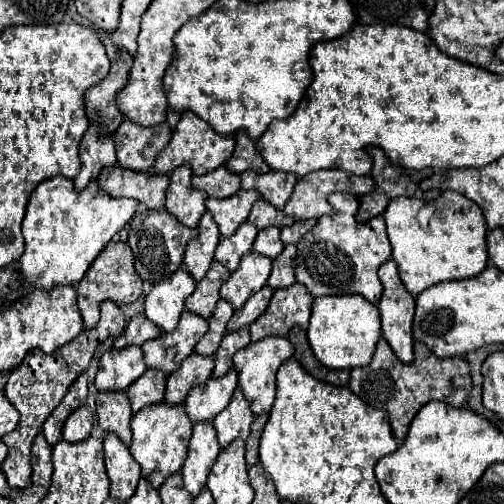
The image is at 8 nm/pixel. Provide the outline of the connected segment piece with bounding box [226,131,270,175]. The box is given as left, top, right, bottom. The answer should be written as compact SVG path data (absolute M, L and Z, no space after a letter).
M246 131L236 133L236 149L234 149L234 155L230 157L230 161L226 163L226 167L230 171L236 171L238 175L248 171L248 169L258 171L258 173L270 171L268 163L260 157L260 153L254 147L254 141L248 137Z

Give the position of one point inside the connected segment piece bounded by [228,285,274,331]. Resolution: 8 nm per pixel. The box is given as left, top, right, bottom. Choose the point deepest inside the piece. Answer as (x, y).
(253, 308)

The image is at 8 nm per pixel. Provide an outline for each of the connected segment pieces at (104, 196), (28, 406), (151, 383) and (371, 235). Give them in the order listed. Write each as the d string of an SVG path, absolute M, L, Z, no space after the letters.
M56 175L38 185L38 189L30 195L26 215L22 221L22 235L26 241L26 251L18 261L20 273L24 273L24 291L34 289L52 289L56 285L74 285L78 283L98 253L110 243L110 239L132 219L138 201L132 199L114 199L98 187L98 181L90 181L88 189L80 193L74 189L72 179Z
M102 301L100 311L102 311L102 315L100 315L100 321L98 321L96 327L84 329L74 341L70 341L68 345L60 347L54 353L44 353L40 349L32 349L24 357L24 361L8 377L4 393L10 399L10 403L18 409L20 421L18 421L16 429L12 433L2 437L2 441L8 445L8 457L2 463L2 471L6 475L8 485L14 487L14 489L24 489L32 483L30 481L30 475L32 475L30 447L32 447L34 437L40 433L42 423L46 421L46 417L60 405L62 397L66 395L66 391L74 383L74 379L82 371L88 369L90 359L94 357L94 351L98 349L98 345L104 339L118 337L124 331L124 313L120 311L120 307L114 301Z
M148 369L140 379L136 379L128 387L132 411L138 413L146 405L160 403L164 399L164 389L166 389L166 373L160 369Z
M332 193L328 203L334 207L334 215L320 217L314 229L298 241L296 281L302 283L314 297L358 293L370 303L378 303L382 297L378 269L392 257L386 223L382 217L358 223L358 197L352 193Z

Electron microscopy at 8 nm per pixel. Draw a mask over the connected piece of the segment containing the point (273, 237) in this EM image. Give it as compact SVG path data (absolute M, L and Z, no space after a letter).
M268 227L268 229L258 231L258 237L256 237L254 247L252 247L252 251L268 255L270 259L278 257L282 253L282 249L284 249L284 243L280 241L280 229L278 227Z

